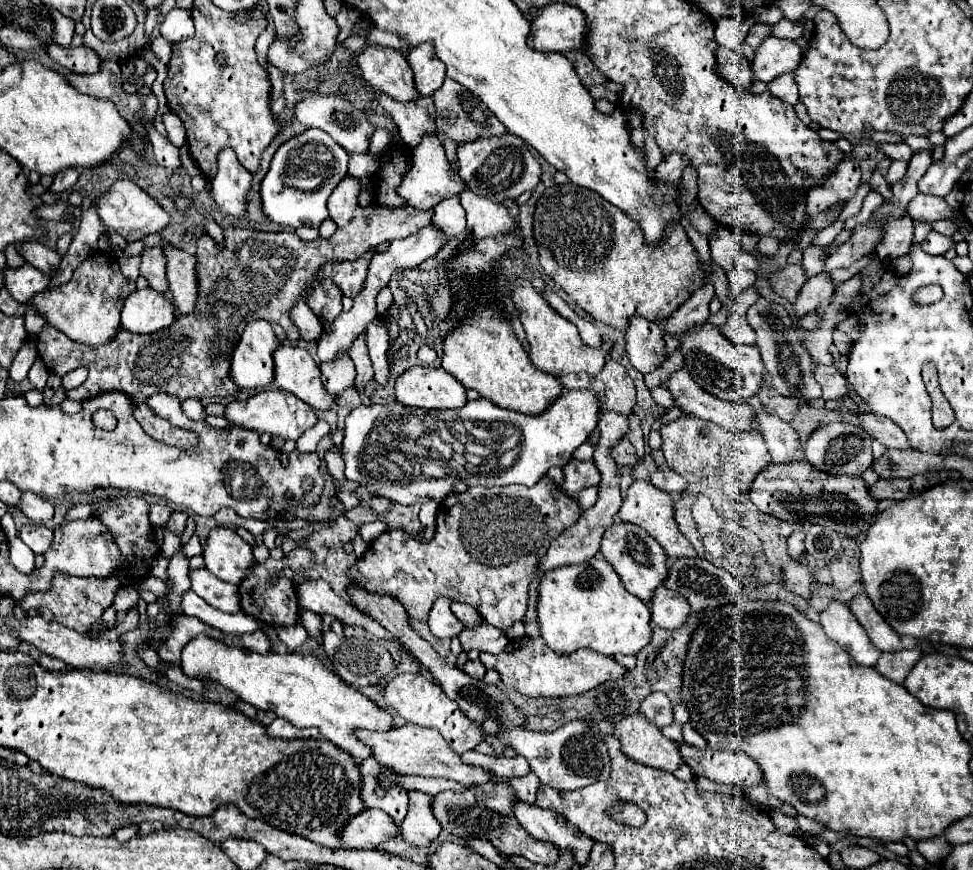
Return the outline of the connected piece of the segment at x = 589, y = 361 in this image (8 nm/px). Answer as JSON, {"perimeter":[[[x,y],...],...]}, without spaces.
{"perimeter":[[[515,281],[513,285],[513,301],[521,309],[521,323],[525,327],[527,339],[529,339],[529,359],[531,363],[545,373],[551,373],[555,377],[561,377],[565,373],[589,373],[597,375],[601,367],[607,361],[607,353],[611,349],[611,343],[603,343],[601,349],[587,347],[579,331],[573,323],[569,323],[565,317],[561,317],[535,289],[529,285],[529,281]]]}

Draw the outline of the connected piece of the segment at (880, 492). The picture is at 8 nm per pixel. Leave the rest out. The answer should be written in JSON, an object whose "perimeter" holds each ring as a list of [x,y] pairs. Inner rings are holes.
{"perimeter":[[[909,479],[877,481],[875,491],[873,491],[873,497],[875,497],[877,501],[883,501],[883,499],[897,501],[897,499],[905,499],[909,491],[911,491],[911,487],[909,487]]]}

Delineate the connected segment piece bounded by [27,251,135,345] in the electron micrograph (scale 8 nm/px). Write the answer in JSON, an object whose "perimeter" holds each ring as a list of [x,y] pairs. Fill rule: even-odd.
{"perimeter":[[[95,251],[79,265],[79,269],[75,269],[75,275],[67,283],[43,291],[41,295],[33,295],[27,305],[33,307],[41,317],[47,319],[49,325],[63,331],[67,337],[87,345],[101,345],[113,339],[113,331],[119,329],[119,313],[123,301],[133,291],[135,281],[127,281],[121,275],[117,259],[107,253]]]}

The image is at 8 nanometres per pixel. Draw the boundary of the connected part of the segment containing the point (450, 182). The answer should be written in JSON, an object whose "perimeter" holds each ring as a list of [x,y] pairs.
{"perimeter":[[[437,133],[425,135],[421,139],[421,143],[417,147],[413,147],[411,155],[413,155],[413,165],[399,185],[399,195],[407,201],[407,205],[411,205],[415,209],[431,209],[447,197],[459,197],[461,191],[467,189],[465,181],[457,173],[459,169],[449,163],[443,141]]]}

